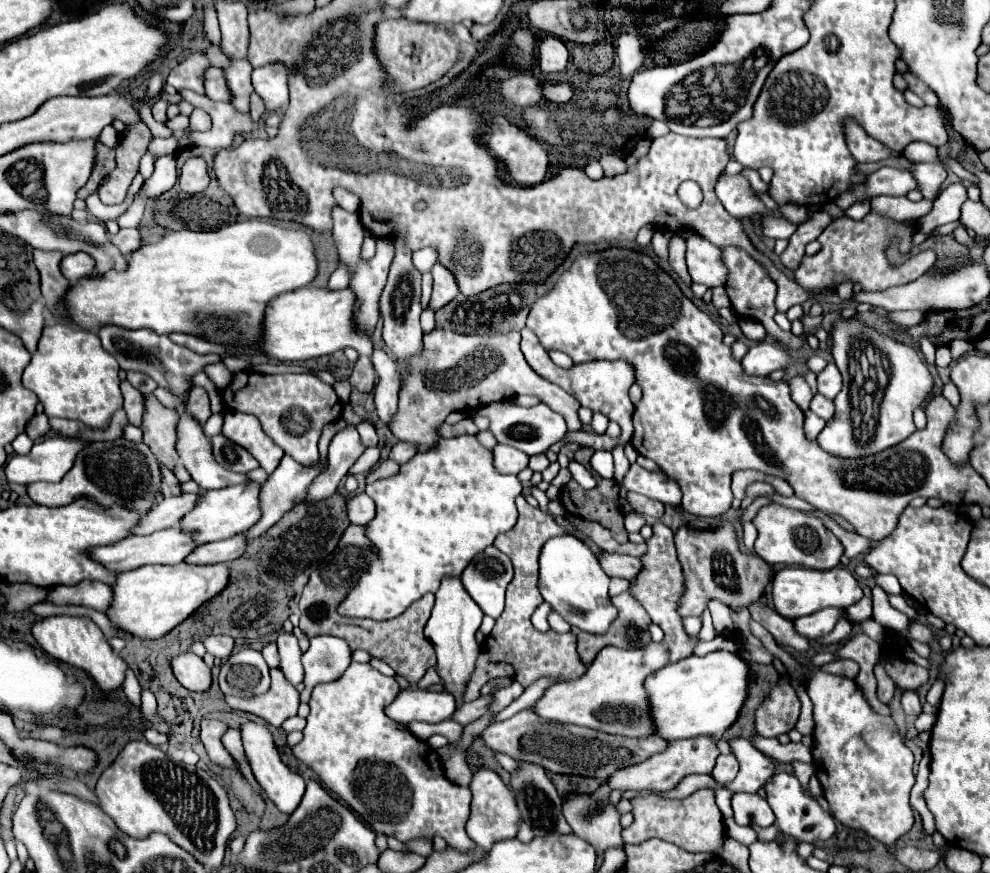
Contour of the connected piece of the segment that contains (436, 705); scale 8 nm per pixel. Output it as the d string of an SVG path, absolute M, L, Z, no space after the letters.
M402 688L400 694L384 710L390 720L410 722L442 722L454 712L454 696L448 692L430 692L420 688Z

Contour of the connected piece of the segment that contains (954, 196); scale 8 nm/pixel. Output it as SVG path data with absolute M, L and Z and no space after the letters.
M950 184L940 192L940 196L934 200L934 208L928 216L924 216L918 222L918 228L928 234L936 226L956 222L960 218L960 204L966 200L966 188L962 184Z

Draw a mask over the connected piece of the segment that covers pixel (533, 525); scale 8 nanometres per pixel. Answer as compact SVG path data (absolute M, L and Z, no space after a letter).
M524 496L516 498L516 506L518 506L518 514L520 514L518 524L510 532L504 532L494 540L494 546L512 560L514 580L508 584L508 590L506 590L506 608L504 608L502 616L496 620L494 630L486 638L486 644L480 650L478 660L476 660L476 670L472 672L472 676L464 688L464 694L462 694L464 702L476 700L480 696L480 688L488 680L498 678L492 674L512 678L512 680L520 682L522 688L528 688L530 684L534 684L540 678L554 678L556 682L564 682L564 680L576 680L576 678L584 676L588 670L588 666L578 656L576 636L572 632L570 634L538 632L530 622L532 612L544 602L542 594L538 590L538 556L540 556L546 540L566 534L566 530L550 514L542 512L540 508L532 508L524 500Z

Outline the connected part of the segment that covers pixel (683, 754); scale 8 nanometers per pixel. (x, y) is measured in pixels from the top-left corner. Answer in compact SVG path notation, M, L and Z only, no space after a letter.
M690 738L690 740L670 740L668 752L660 752L652 758L648 758L644 764L636 764L636 766L628 766L622 770L616 770L610 778L608 778L608 786L610 790L658 790L658 792L666 792L676 788L676 784L688 776L688 774L710 774L714 770L716 758L718 758L718 748L714 746L712 738Z

